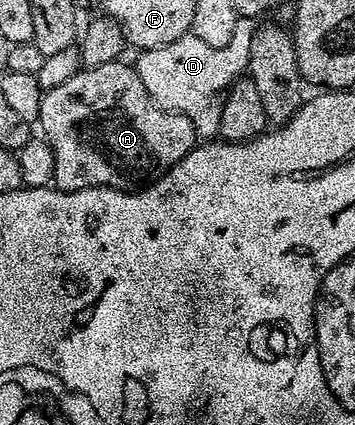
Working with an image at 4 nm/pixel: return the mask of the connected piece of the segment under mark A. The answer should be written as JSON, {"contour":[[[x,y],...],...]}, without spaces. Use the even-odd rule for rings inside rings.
{"contour":[[[120,59],[108,61],[105,64],[95,65],[94,68],[82,67],[80,72],[76,72],[67,82],[59,86],[48,89],[41,98],[41,114],[39,117],[40,131],[53,148],[55,154],[55,174],[53,175],[53,184],[62,188],[64,192],[71,190],[83,190],[84,188],[123,188],[132,189],[134,186],[145,186],[154,178],[169,171],[171,166],[178,164],[185,155],[198,143],[199,137],[197,131],[193,129],[193,123],[183,114],[171,112],[161,108],[147,94],[147,86],[139,78],[136,67],[132,63],[121,64]]]}

